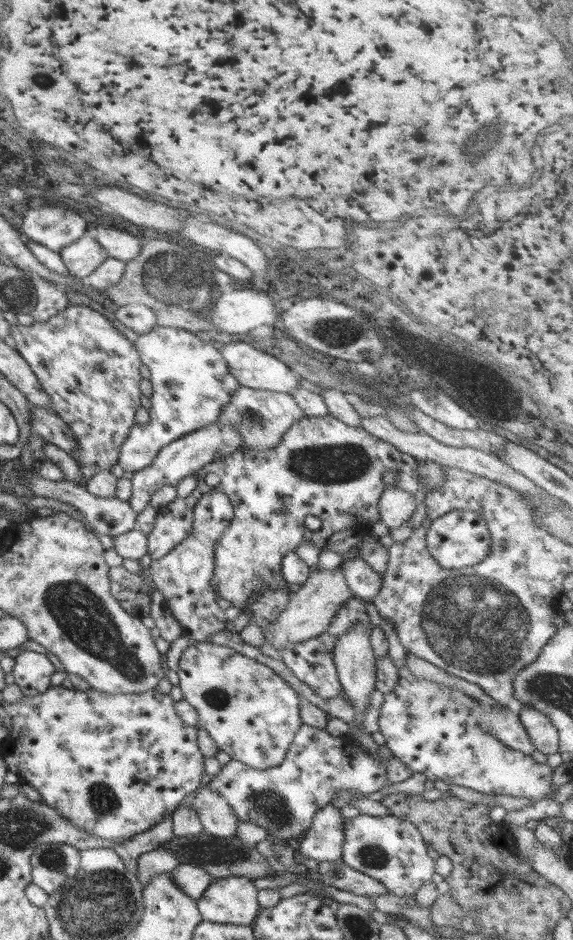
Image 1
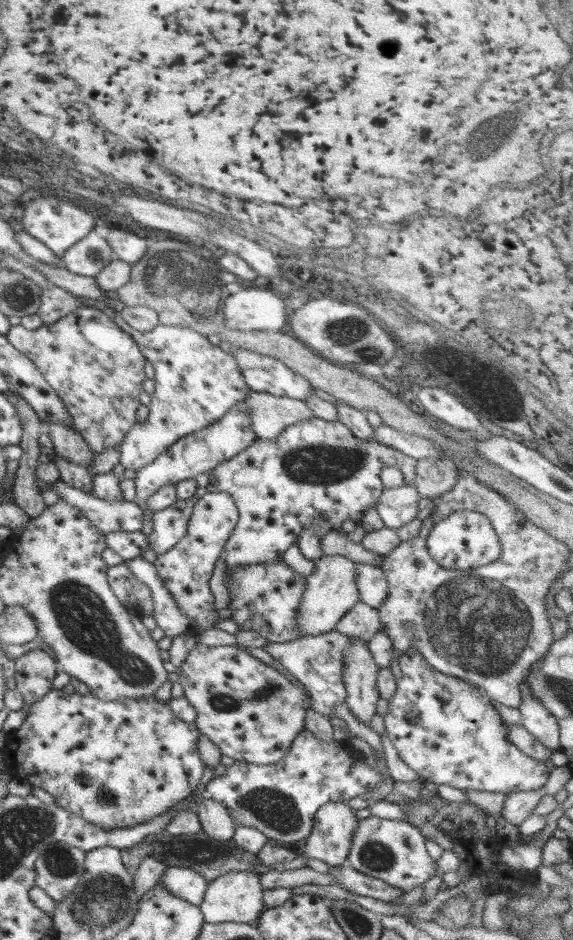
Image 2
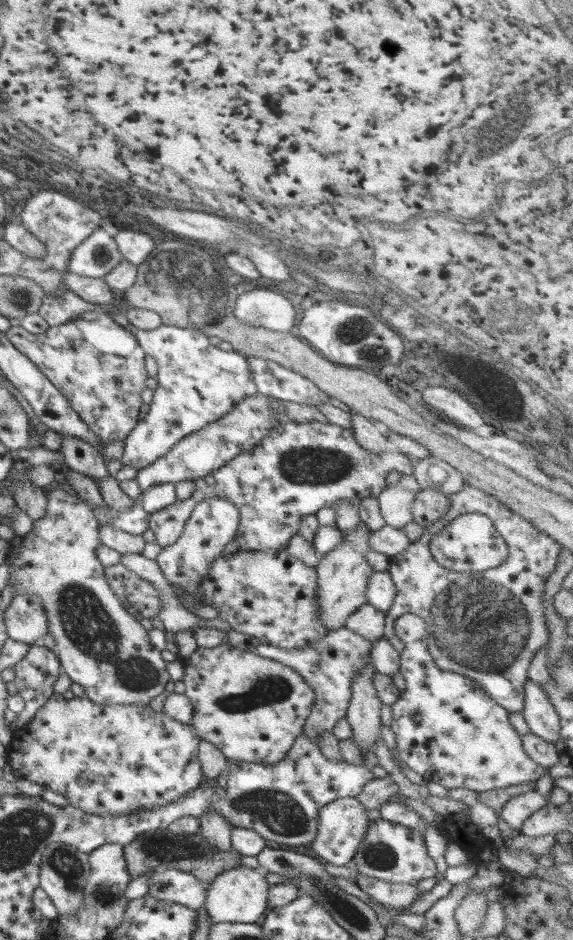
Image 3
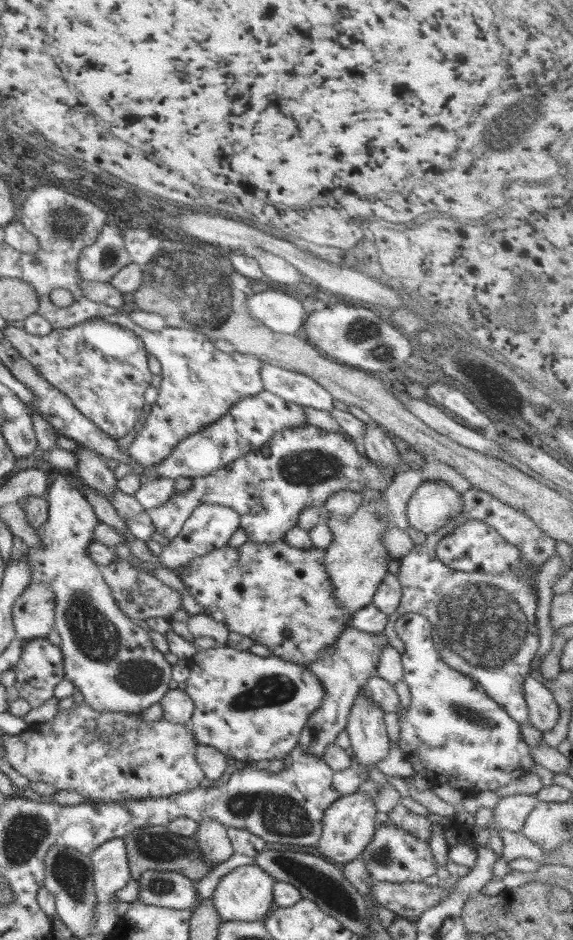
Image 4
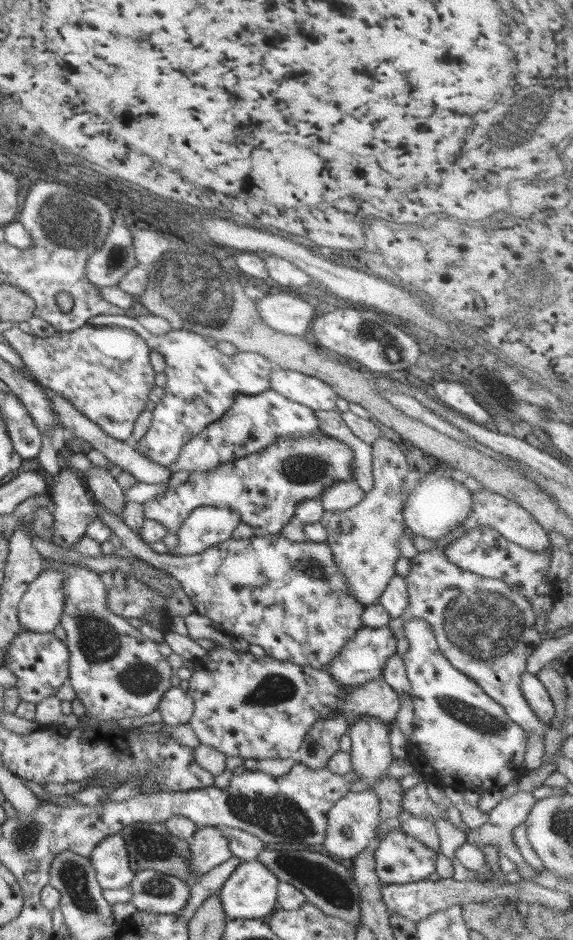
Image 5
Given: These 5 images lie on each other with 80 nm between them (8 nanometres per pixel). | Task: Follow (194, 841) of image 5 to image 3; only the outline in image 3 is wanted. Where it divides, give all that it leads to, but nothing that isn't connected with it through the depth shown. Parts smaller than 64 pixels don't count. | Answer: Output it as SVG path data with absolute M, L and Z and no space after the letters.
M209 810L199 818L199 822L202 836L210 846L214 846L216 851L233 851L231 836L234 826L228 818Z

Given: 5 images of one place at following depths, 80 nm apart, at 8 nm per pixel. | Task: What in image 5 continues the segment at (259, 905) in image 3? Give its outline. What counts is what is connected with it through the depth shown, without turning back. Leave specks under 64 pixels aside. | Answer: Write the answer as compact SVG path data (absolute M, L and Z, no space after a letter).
M257 858L242 861L222 885L219 897L228 919L262 919L277 909L279 878Z

